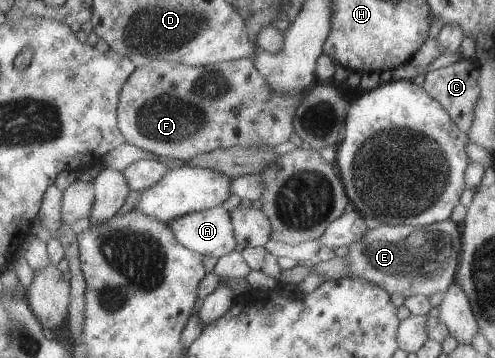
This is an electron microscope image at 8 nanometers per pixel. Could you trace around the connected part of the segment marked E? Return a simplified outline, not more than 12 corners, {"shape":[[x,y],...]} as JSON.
{"shape":[[381,224],[346,274],[404,299],[455,282],[459,225]]}

